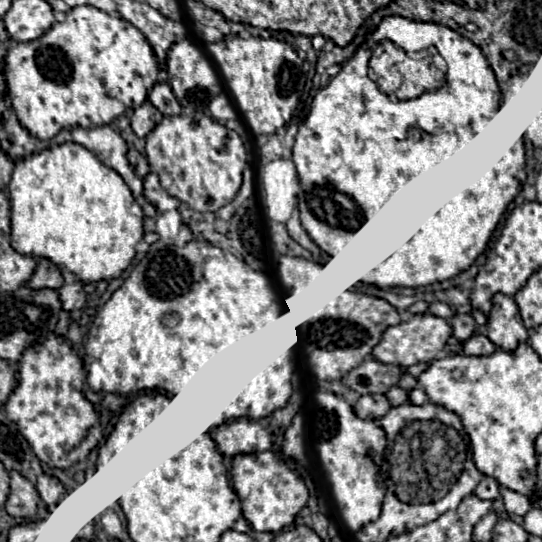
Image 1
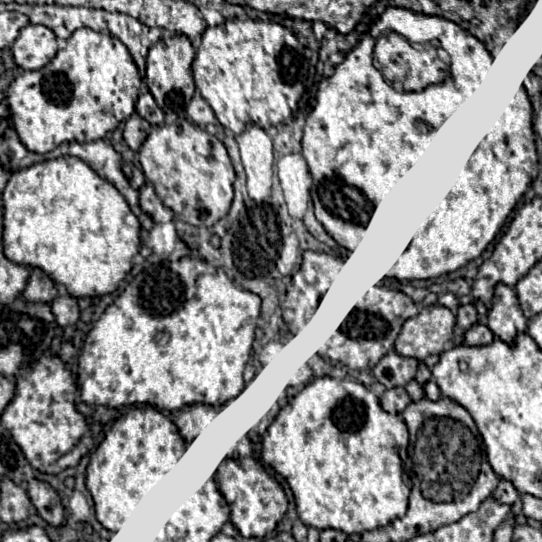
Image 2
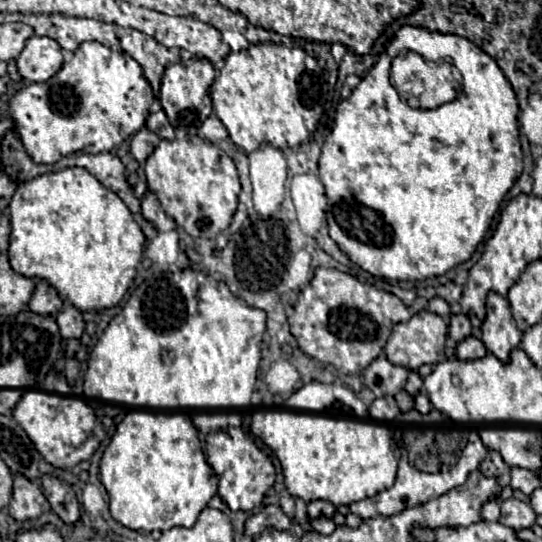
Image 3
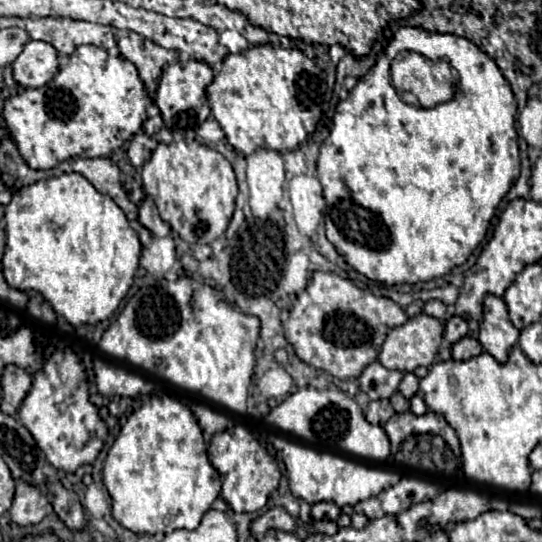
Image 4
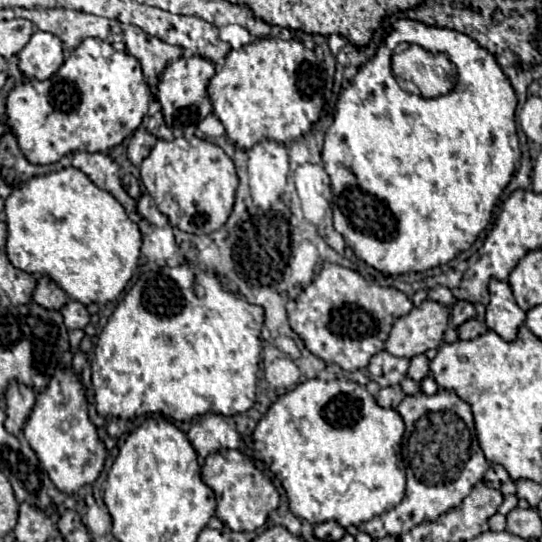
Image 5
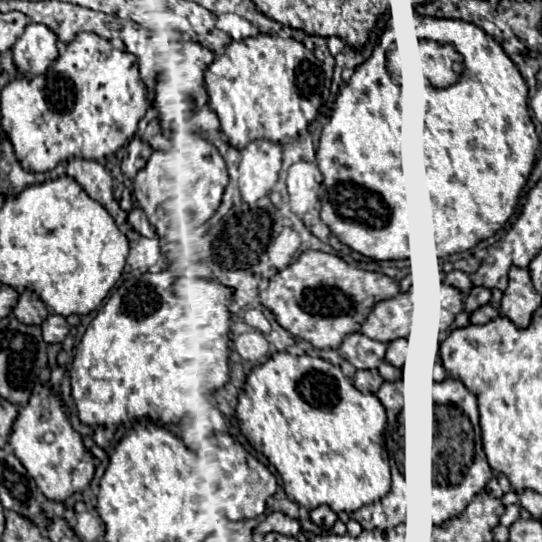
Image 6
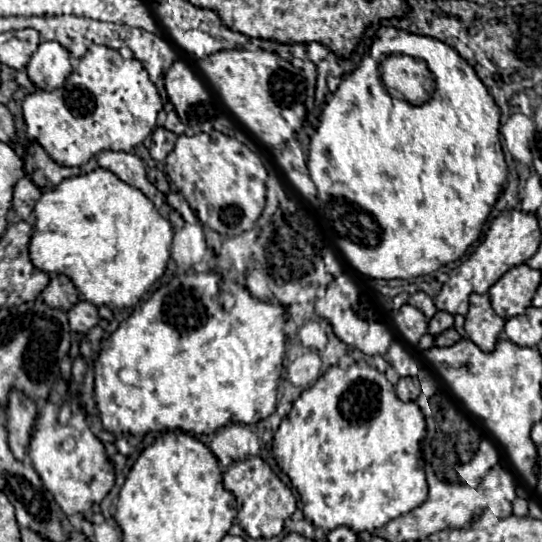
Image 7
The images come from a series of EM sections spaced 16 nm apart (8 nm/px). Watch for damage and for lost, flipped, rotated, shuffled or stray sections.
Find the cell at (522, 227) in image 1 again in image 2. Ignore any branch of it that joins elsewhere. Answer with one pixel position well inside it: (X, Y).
(539, 229)

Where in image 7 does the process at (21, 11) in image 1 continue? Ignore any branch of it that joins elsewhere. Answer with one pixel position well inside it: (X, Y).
(51, 65)

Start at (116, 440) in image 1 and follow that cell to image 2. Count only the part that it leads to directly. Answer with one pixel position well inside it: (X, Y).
(141, 476)

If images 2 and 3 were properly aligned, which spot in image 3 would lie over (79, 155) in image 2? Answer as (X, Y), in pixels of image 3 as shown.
(85, 166)

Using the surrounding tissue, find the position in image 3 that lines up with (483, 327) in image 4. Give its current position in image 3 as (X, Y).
(486, 329)

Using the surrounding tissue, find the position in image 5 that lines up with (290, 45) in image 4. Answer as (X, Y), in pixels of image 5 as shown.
(290, 35)

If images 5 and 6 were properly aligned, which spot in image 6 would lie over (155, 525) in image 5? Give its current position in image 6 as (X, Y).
(154, 533)

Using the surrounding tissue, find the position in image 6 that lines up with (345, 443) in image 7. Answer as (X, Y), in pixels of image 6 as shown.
(312, 425)

